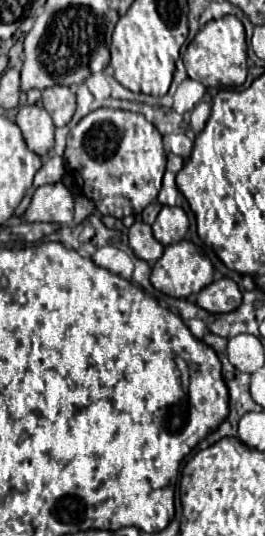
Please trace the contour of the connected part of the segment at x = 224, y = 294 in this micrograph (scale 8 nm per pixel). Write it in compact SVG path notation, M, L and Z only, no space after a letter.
M221 278L197 294L197 304L211 314L233 312L241 304L241 290L231 278Z

